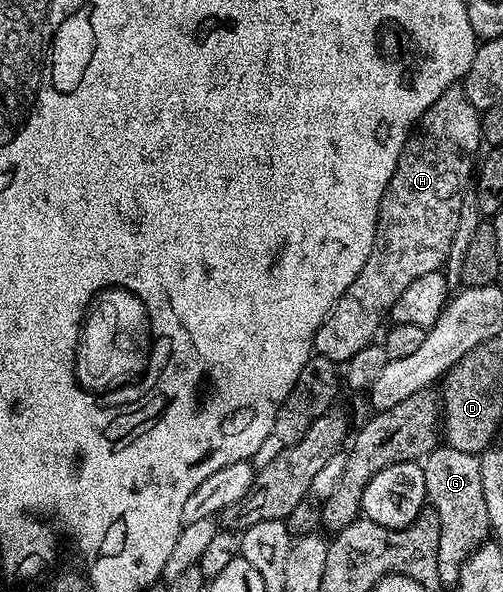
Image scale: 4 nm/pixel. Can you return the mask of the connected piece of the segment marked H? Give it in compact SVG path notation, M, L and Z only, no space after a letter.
M452 89L448 91L446 95L437 97L437 101L433 101L431 108L423 114L423 118L418 124L417 130L408 135L407 143L403 146L403 151L397 161L397 169L393 169L393 177L389 181L389 185L385 189L385 193L379 202L379 216L377 217L375 236L373 237L373 253L370 254L367 263L361 265L361 273L358 274L358 283L344 287L342 293L339 294L335 302L331 304L331 311L321 320L317 333L315 334L314 354L325 357L337 365L346 365L353 357L353 353L361 353L361 349L368 347L376 338L375 333L378 331L379 325L382 323L383 318L385 320L388 318L391 306L395 304L397 297L401 297L401 293L405 293L405 289L409 289L409 285L413 285L413 281L417 281L417 277L425 277L425 273L433 273L444 266L447 254L449 253L449 247L453 242L453 237L456 232L463 197L468 192L469 187L467 187L467 185L469 179L471 177L472 180L473 177L473 167L471 171L471 154L473 154L478 147L481 147L480 112L467 100L466 94L459 92L458 95L457 92L458 90Z

